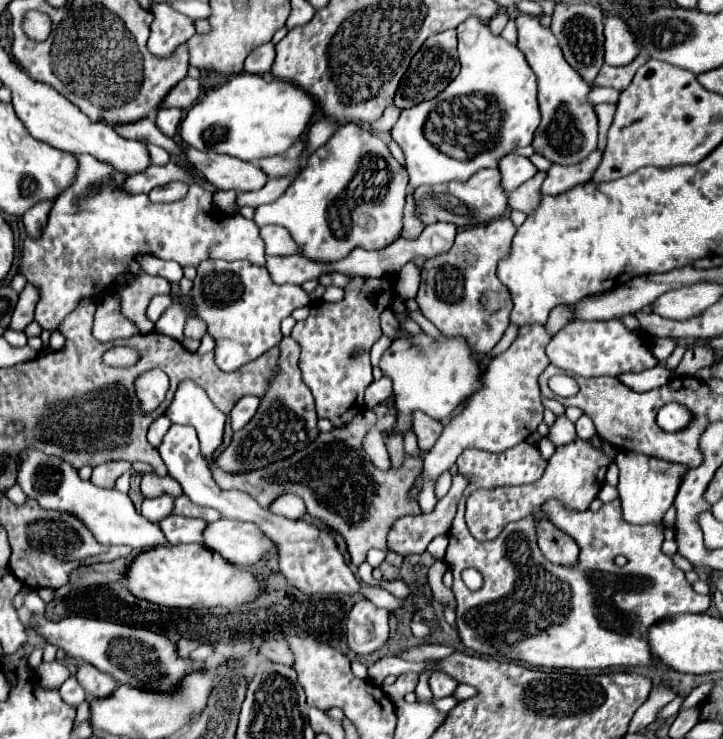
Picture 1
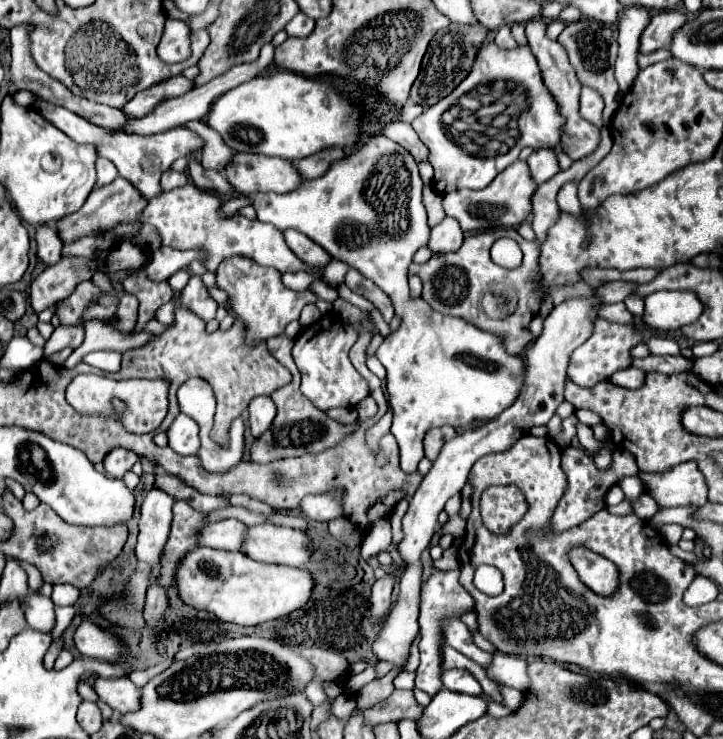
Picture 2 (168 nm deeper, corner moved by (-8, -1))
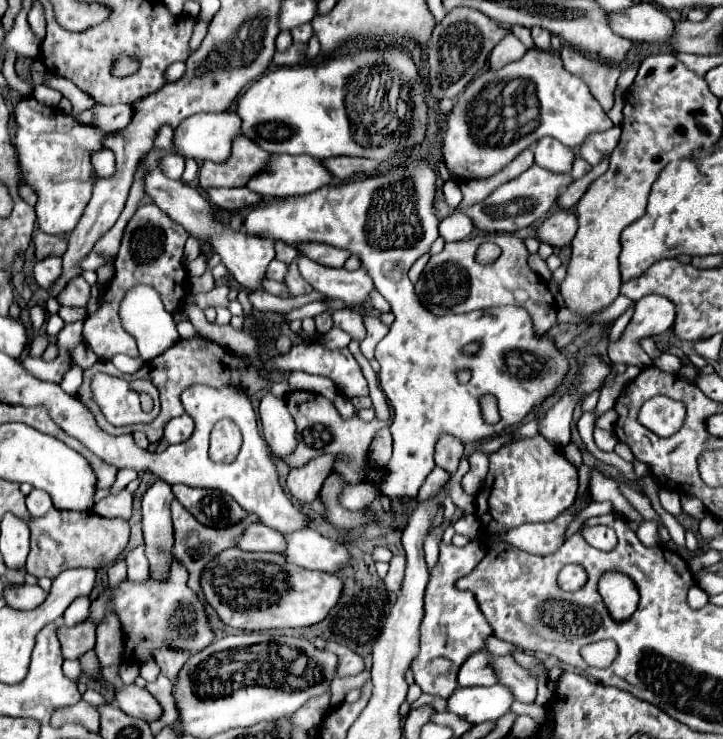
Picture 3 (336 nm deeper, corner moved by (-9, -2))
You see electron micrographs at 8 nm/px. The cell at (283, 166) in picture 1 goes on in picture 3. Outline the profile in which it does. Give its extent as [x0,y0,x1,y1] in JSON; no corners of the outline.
[323,156,377,182]

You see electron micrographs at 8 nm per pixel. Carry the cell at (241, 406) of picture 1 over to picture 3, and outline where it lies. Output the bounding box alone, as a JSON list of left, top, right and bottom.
[259,392,297,460]

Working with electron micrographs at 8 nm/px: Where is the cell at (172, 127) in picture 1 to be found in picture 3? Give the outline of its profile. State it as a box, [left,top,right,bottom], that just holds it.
[199,136,271,188]

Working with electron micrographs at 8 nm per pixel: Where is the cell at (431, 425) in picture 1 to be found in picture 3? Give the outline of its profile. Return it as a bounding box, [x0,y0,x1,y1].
[435,436,463,474]

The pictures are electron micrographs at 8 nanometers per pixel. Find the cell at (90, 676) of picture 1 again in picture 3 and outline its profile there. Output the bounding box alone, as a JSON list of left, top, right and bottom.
[117,684,163,722]

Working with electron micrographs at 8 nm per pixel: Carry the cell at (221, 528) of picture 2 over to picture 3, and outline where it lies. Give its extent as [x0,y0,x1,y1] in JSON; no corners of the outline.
[239,522,287,552]

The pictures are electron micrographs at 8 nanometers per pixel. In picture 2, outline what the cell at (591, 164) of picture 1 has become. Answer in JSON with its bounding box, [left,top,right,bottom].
[558,181,580,215]

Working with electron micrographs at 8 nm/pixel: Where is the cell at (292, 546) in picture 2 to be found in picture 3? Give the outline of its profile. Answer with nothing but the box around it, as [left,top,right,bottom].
[283,528,351,574]

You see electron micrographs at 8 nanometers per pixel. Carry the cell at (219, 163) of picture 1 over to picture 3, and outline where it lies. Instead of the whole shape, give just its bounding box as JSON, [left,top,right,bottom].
[247,154,333,198]

